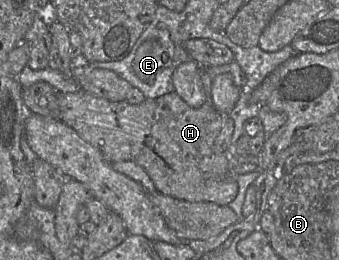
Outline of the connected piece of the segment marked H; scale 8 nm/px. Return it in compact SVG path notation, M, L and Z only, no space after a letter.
M83 91L57 93L57 99L61 121L98 148L107 161L137 163L146 171L159 193L189 202L213 202L226 206L235 199L238 184L235 177L229 176L229 154L214 151L214 142L223 127L224 117L213 105L205 102L201 107L193 108L176 91L154 99L146 98L137 105L130 104L127 100L112 102Z

